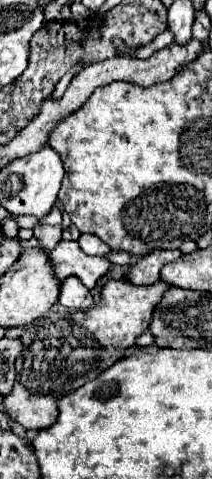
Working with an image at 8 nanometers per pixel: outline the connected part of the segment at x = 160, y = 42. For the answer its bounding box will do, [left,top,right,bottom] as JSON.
[144,29,174,56]

